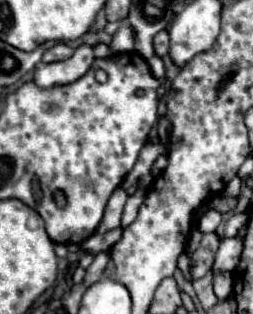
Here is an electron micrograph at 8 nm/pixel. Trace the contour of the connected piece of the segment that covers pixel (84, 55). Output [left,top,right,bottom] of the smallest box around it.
[34,45,94,89]

